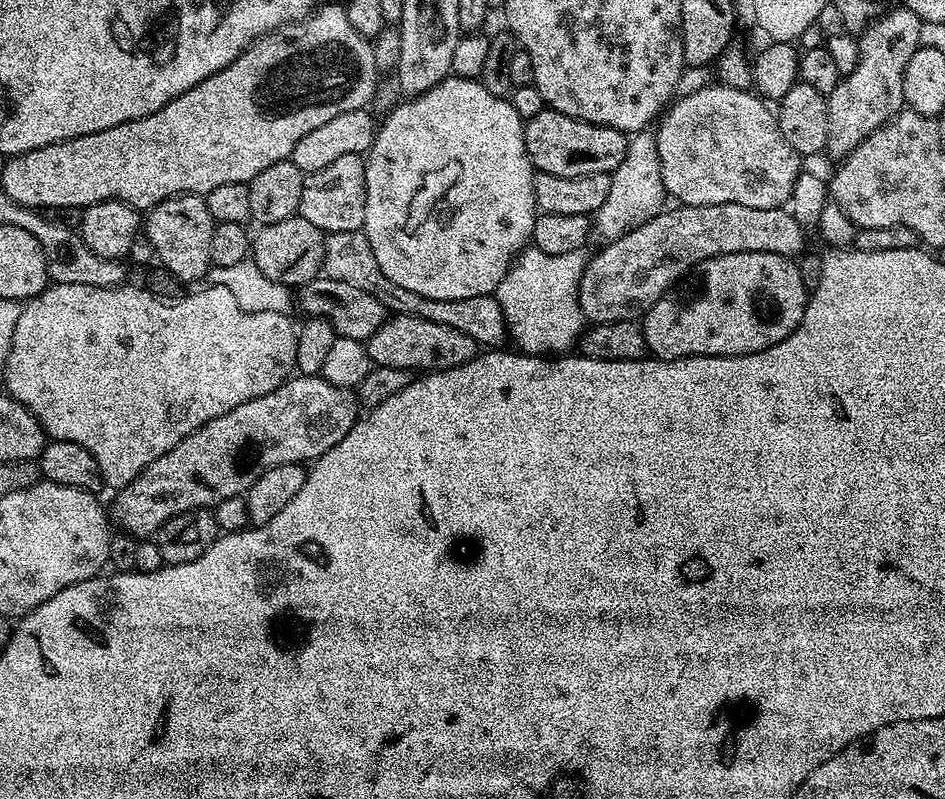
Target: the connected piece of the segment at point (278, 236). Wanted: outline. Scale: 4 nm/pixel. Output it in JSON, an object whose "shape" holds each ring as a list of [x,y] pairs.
{"shape":[[[299,214],[263,225],[255,233],[252,241],[251,257],[266,278],[282,282],[291,288],[300,288],[315,279],[323,269],[325,256],[325,233],[322,233],[312,222]]]}

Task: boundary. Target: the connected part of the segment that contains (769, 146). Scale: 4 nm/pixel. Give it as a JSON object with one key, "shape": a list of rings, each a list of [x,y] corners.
{"shape":[[[713,82],[709,88],[696,88],[682,96],[659,117],[654,128],[658,142],[658,162],[662,162],[665,193],[671,199],[673,196],[676,199],[673,201],[680,204],[785,207],[794,190],[795,180],[801,174],[802,157],[788,145],[786,138],[782,138],[775,111],[755,91],[731,88],[730,85],[719,82]]]}

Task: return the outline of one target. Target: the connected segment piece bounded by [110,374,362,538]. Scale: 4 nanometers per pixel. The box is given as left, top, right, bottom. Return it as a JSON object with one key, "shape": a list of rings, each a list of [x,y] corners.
{"shape":[[[293,374],[272,392],[256,396],[253,400],[234,406],[226,414],[206,422],[194,434],[182,438],[174,450],[166,450],[162,458],[154,458],[134,482],[115,493],[116,501],[110,504],[110,516],[117,529],[123,530],[133,538],[152,538],[156,531],[170,518],[195,508],[215,509],[217,504],[226,502],[226,498],[244,496],[249,486],[266,471],[267,468],[283,464],[314,462],[326,450],[334,450],[346,434],[355,426],[361,415],[362,405],[356,399],[351,388],[332,385],[322,375],[304,376]]]}

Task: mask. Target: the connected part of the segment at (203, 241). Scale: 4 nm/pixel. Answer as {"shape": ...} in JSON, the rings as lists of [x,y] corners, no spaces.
{"shape":[[[200,194],[172,196],[169,200],[154,205],[147,216],[146,233],[153,243],[155,259],[163,268],[170,270],[170,274],[174,274],[182,281],[203,281],[212,262],[210,238],[214,227],[207,199]]]}

